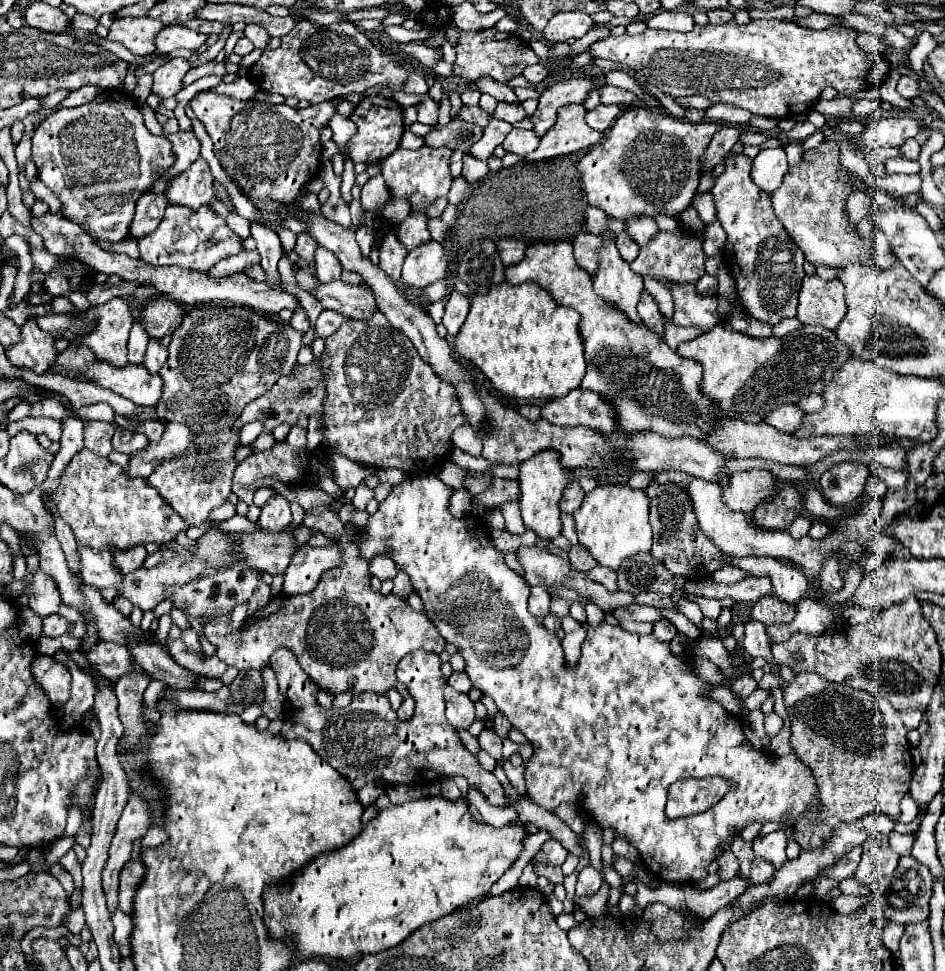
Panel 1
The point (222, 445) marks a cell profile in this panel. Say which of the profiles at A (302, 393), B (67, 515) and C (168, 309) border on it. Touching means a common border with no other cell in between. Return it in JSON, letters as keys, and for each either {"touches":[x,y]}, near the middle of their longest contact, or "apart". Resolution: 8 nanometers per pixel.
{"A":{"touches":[260,397]},"B":{"touches":[167,502]},"C":{"touches":[181,320]}}

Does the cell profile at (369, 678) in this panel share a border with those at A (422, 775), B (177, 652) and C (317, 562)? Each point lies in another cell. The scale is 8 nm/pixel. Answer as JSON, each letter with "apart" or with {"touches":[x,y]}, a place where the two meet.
{"A":{"touches":[408,653]},"B":{"touches":[221,659]},"C":{"touches":[323,576]}}

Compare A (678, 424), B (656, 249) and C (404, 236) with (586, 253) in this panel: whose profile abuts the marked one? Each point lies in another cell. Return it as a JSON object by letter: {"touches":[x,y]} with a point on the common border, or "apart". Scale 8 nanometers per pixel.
{"A":{"touches":[576,261]},"B":"apart","C":"apart"}

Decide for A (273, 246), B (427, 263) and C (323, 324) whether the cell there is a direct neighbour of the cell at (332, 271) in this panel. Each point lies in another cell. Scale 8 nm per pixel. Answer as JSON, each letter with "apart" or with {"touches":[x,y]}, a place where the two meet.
{"A":"apart","B":"apart","C":"apart"}

